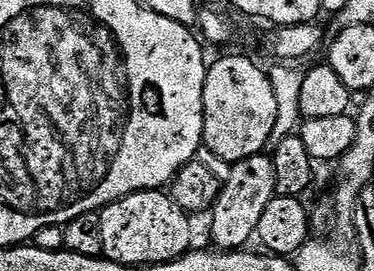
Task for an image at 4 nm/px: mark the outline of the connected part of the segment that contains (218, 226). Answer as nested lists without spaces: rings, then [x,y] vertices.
[[[258,153],[231,163],[229,175],[220,186],[218,199],[211,208],[211,239],[222,252],[234,252],[244,248],[258,230],[261,214],[276,196],[276,173],[272,156]]]

